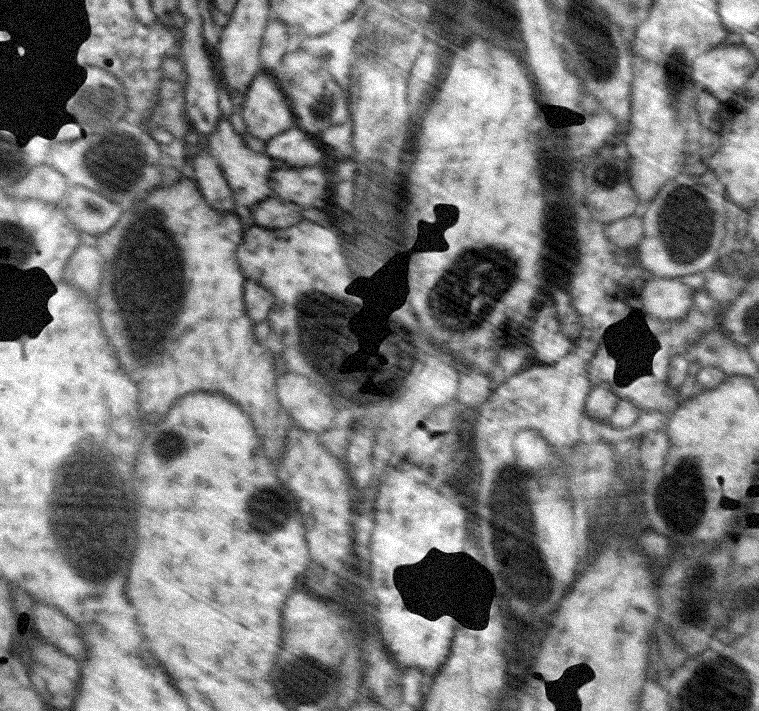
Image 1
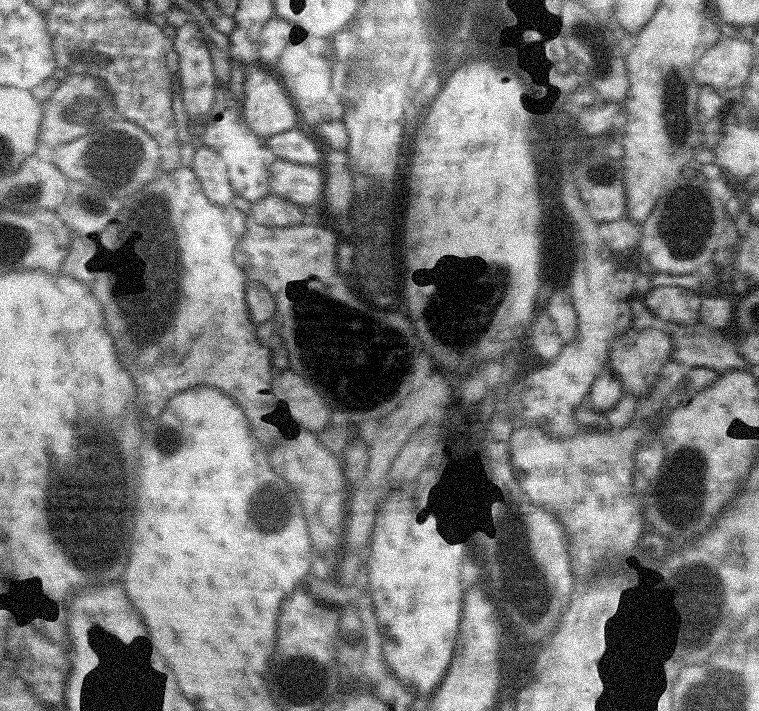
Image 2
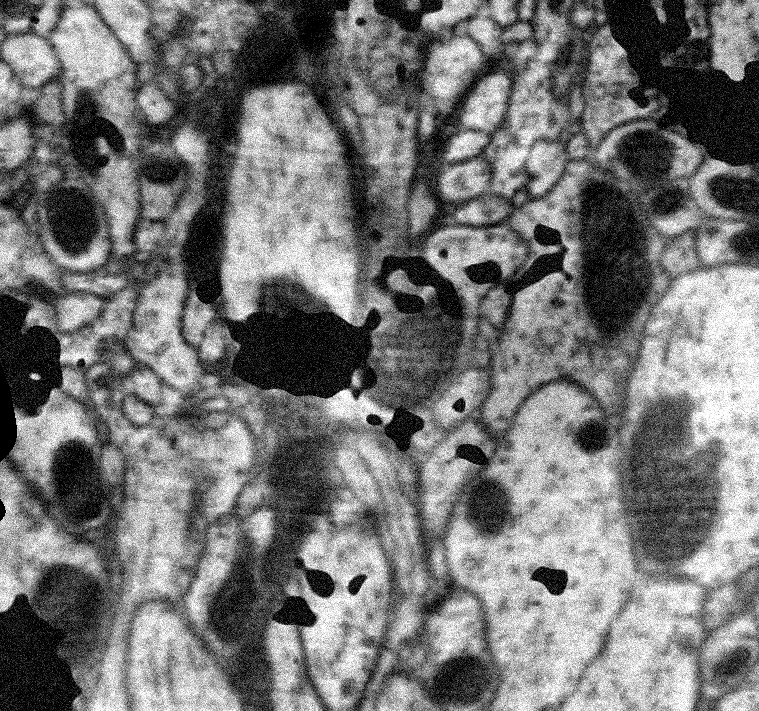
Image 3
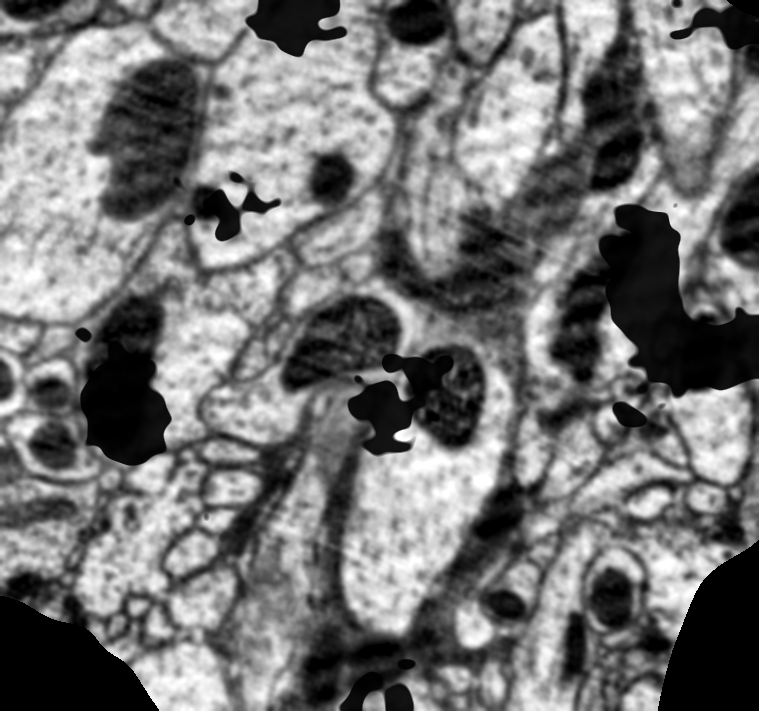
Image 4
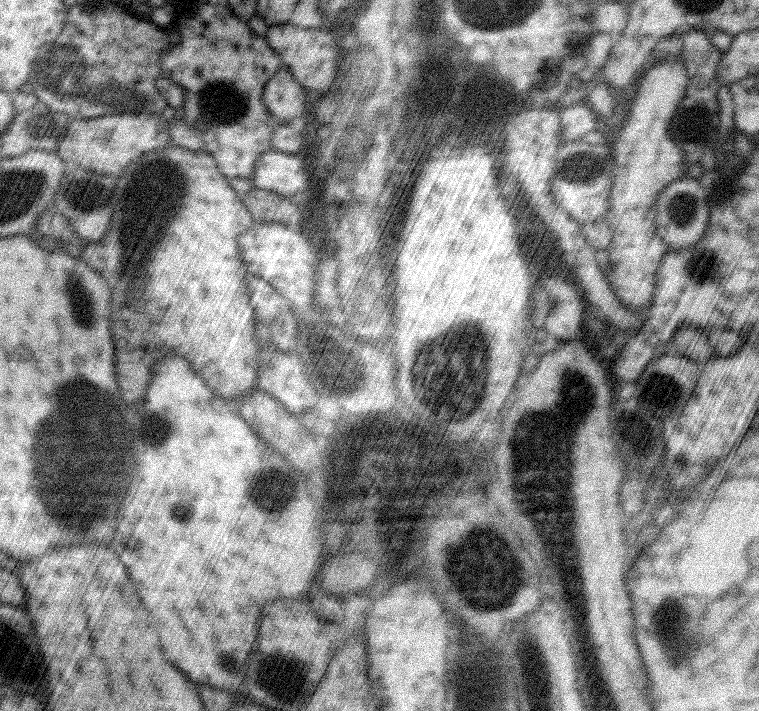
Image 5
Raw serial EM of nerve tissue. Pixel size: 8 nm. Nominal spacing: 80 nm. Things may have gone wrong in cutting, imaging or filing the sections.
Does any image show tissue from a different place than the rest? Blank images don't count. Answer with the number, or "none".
none

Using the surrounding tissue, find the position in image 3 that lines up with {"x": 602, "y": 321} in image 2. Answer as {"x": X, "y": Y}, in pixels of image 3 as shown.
{"x": 156, "y": 321}

